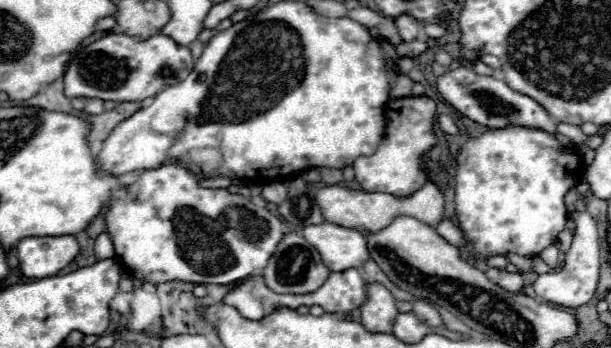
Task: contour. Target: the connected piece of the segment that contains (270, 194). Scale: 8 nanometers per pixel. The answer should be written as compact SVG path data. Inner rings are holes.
M270 181L270 183L266 183L264 189L262 189L262 197L266 201L272 201L272 203L280 205L280 201L284 201L284 197L286 197L284 183L282 181Z

